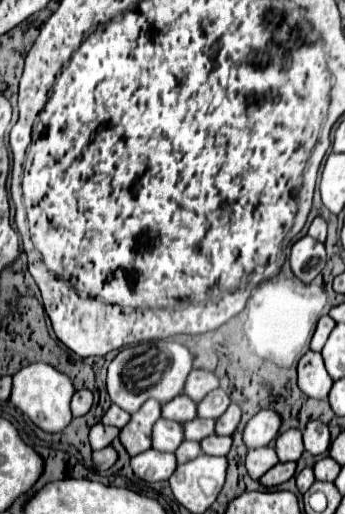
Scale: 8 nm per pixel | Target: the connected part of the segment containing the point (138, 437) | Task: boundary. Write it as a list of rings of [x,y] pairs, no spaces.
[[[148,399],[138,413],[132,415],[130,423],[120,431],[120,441],[130,455],[138,455],[152,447],[152,427],[162,415],[162,403]]]

